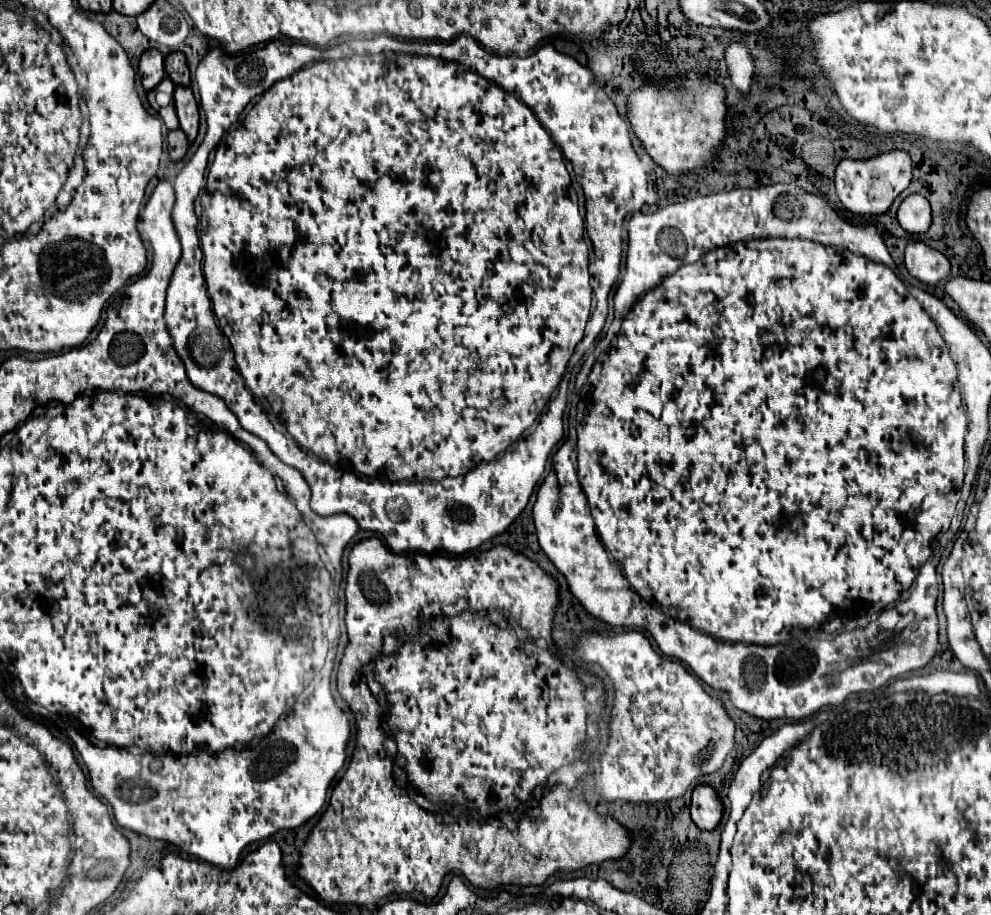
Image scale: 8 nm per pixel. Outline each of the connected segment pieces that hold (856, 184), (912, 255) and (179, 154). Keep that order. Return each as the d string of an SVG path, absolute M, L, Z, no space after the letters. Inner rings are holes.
M902 149L884 151L870 159L844 159L836 167L836 191L844 207L858 215L886 213L892 201L910 185L912 159Z
M914 241L906 247L904 265L912 277L926 285L936 285L938 281L950 277L950 261L922 241Z
M182 129L170 131L168 137L166 137L166 141L168 141L168 153L170 153L170 157L172 157L174 161L178 161L178 159L182 159L182 157L186 155L190 143L188 143L188 139L186 139L186 133L182 133Z

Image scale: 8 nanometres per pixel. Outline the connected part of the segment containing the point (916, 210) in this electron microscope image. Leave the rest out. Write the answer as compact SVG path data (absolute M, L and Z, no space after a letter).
M912 193L900 203L898 223L902 225L902 229L906 229L910 233L924 233L924 231L928 231L930 221L932 221L930 203L926 201L924 195Z

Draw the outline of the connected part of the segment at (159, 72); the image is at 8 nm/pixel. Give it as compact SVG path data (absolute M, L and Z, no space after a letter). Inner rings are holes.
M148 49L146 53L142 53L142 59L140 59L140 77L142 77L142 87L146 91L154 89L164 77L164 55L158 51L158 49Z

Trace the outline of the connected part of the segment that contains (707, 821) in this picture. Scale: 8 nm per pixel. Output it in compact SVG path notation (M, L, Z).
M698 785L692 791L692 821L700 829L714 829L720 823L724 805L710 785Z

